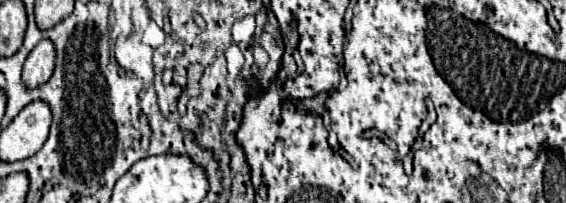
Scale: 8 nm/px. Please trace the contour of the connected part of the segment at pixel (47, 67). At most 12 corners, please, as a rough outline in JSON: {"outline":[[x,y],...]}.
{"outline":[[41,39],[23,65],[23,83],[49,81],[55,67],[51,39]]}

